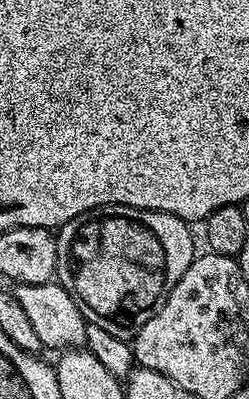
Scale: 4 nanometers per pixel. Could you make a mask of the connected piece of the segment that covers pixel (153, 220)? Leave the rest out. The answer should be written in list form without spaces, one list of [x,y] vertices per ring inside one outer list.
[[[99,207],[66,221],[55,232],[56,262],[55,278],[75,298],[78,309],[88,323],[106,329],[119,339],[133,340],[137,331],[166,305],[174,285],[186,273],[198,254],[192,240],[193,228],[176,215],[165,211],[143,211],[137,207]]]

